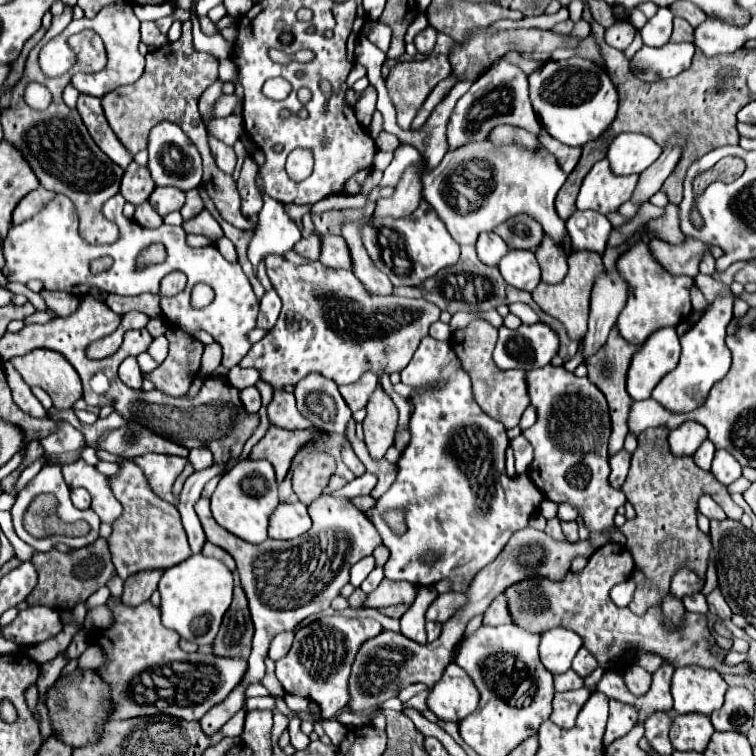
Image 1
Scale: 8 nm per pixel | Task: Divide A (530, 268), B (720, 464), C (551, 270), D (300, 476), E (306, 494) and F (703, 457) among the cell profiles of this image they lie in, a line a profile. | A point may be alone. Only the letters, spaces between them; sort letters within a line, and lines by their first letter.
A
B
C
D E
F

